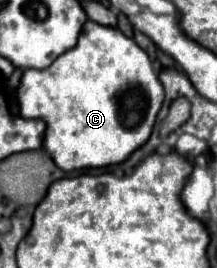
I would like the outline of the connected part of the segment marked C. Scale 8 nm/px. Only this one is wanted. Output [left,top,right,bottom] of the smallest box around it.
[16,19,164,171]

